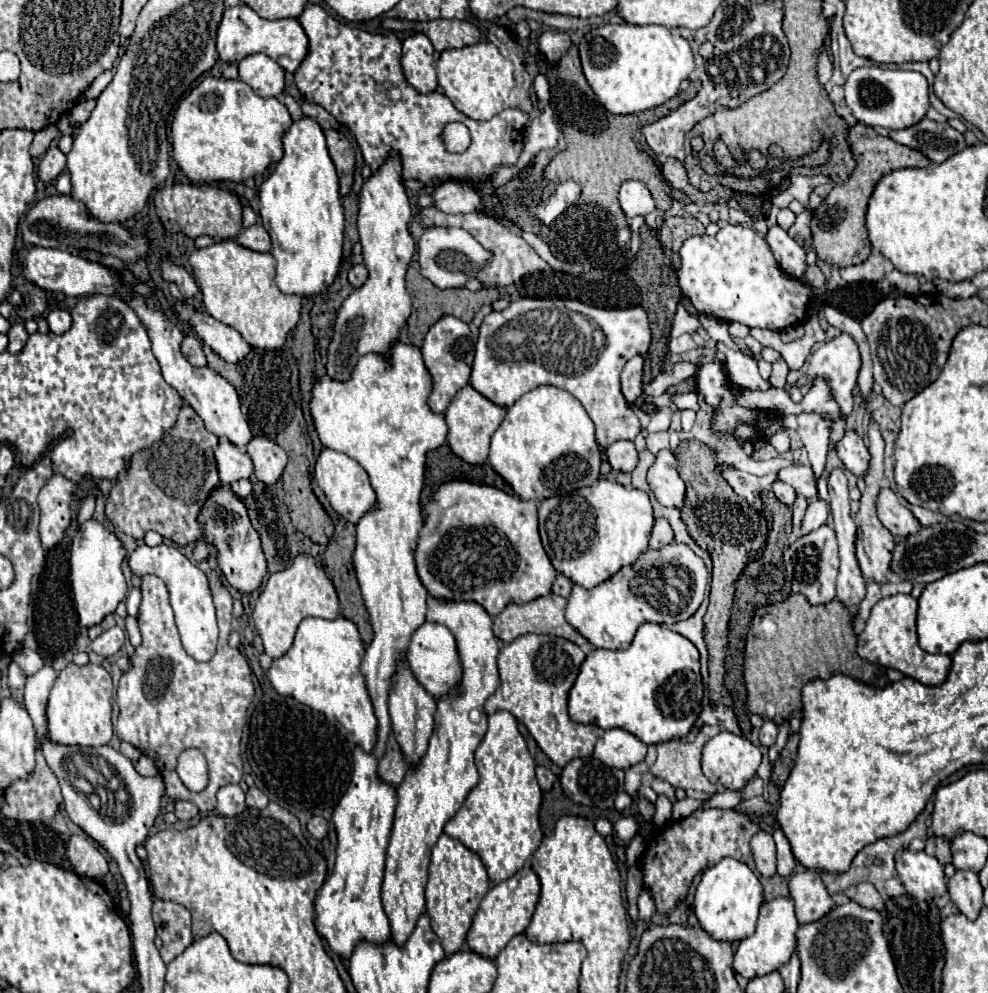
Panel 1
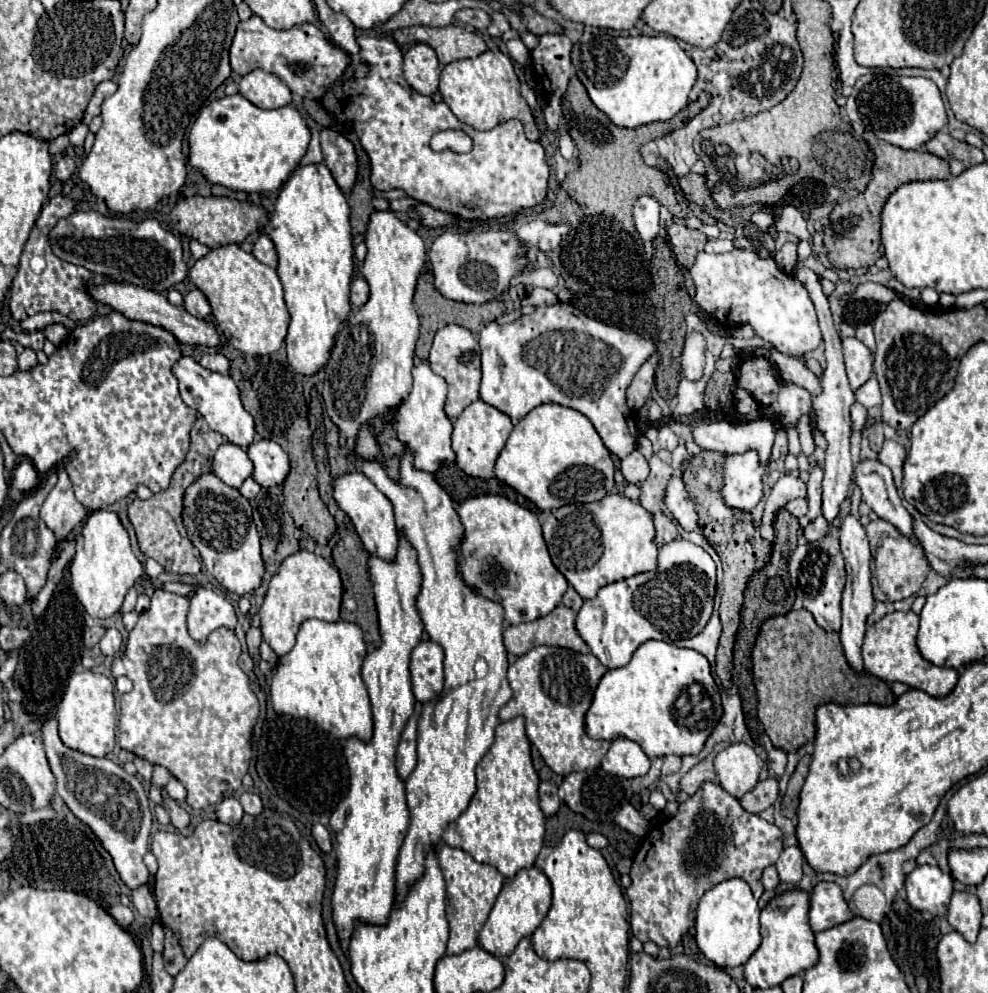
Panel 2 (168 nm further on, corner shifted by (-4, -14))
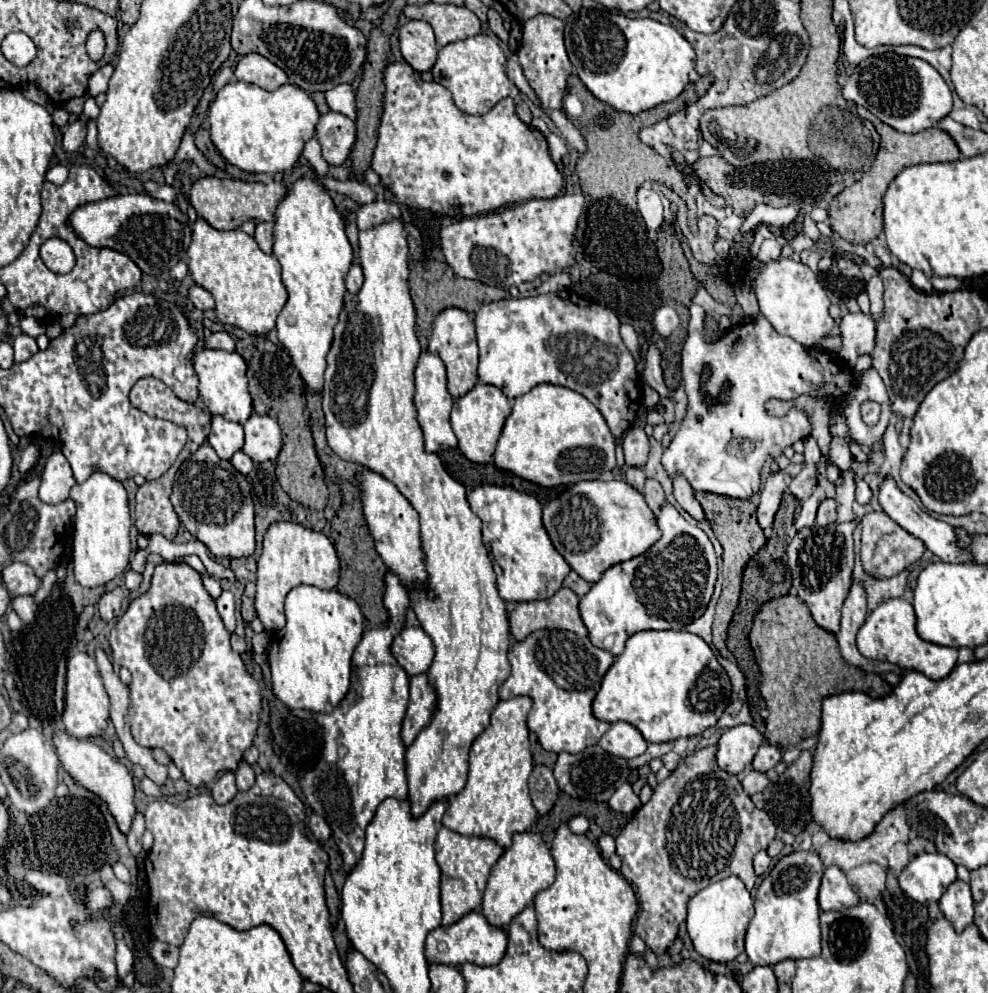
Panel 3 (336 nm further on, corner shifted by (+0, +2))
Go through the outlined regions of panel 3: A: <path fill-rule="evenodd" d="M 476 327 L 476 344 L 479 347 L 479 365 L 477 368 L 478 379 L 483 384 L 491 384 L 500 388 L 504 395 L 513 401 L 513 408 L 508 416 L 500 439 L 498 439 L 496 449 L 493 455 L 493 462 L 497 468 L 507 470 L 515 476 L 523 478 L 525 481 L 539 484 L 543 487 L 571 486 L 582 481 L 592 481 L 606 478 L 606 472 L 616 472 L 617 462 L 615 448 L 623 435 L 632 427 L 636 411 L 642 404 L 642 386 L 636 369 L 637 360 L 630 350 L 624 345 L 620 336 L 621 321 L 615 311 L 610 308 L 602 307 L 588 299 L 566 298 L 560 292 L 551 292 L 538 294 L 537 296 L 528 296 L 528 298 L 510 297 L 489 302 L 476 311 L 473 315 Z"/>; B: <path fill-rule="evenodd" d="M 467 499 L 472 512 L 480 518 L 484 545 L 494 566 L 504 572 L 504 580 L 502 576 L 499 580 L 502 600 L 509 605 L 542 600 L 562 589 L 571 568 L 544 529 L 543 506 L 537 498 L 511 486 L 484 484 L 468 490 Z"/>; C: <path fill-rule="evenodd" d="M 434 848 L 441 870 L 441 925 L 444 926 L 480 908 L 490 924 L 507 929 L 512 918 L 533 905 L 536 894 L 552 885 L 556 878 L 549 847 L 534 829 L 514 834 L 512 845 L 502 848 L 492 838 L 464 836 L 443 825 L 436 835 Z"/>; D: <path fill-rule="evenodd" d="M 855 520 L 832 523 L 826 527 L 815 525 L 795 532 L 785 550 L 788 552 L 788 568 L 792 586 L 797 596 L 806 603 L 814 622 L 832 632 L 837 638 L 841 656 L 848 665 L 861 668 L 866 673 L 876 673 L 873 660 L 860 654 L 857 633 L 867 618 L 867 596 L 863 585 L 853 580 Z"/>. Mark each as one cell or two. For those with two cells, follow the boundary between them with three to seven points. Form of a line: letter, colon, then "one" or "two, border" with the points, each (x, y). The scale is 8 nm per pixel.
A: two, border (513, 401), (538, 383), (569, 387), (581, 393), (599, 411), (612, 435), (619, 440)
B: one
C: two, border (505, 848), (491, 867), (481, 897), (480, 907)
D: two, border (853, 580), (843, 600), (839, 629), (835, 635)

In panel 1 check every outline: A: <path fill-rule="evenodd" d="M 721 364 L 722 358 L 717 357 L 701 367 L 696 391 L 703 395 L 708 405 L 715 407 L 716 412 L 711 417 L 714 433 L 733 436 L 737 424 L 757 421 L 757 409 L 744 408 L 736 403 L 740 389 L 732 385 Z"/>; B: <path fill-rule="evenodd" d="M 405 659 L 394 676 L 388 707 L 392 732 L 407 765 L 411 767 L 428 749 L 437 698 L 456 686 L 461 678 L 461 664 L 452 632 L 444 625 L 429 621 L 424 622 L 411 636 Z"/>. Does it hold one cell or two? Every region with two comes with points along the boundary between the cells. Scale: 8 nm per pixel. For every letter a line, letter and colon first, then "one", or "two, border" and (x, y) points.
A: one
B: two, border (406, 660), (413, 677), (436, 699)

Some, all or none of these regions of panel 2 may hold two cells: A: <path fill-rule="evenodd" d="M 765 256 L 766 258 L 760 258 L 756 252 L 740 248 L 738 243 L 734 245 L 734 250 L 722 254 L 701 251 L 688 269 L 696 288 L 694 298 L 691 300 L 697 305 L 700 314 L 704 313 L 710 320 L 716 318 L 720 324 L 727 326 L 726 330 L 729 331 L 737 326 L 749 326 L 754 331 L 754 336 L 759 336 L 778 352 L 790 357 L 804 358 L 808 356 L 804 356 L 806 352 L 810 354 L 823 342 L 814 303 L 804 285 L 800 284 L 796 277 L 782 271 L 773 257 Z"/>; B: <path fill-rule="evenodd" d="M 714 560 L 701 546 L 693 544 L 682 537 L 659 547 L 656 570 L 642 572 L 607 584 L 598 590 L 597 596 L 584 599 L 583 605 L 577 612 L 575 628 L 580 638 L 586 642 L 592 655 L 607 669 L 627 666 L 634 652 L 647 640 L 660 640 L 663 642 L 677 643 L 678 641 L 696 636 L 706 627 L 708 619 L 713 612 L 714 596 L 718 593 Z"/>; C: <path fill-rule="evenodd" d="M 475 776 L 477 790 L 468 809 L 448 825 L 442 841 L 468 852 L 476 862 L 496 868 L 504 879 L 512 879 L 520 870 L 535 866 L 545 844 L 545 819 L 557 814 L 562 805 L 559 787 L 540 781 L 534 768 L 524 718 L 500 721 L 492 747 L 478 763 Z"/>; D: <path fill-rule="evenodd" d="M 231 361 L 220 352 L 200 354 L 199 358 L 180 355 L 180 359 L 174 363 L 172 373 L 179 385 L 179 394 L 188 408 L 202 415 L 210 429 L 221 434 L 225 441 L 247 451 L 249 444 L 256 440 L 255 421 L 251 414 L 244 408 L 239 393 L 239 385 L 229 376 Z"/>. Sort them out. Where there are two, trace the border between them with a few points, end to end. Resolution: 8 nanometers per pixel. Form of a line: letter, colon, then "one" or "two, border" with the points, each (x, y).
A: one
B: one
C: two, border (541, 781), (538, 785), (539, 807), (546, 817)
D: two, border (198, 358), (198, 362), (204, 367), (218, 373), (228, 374)

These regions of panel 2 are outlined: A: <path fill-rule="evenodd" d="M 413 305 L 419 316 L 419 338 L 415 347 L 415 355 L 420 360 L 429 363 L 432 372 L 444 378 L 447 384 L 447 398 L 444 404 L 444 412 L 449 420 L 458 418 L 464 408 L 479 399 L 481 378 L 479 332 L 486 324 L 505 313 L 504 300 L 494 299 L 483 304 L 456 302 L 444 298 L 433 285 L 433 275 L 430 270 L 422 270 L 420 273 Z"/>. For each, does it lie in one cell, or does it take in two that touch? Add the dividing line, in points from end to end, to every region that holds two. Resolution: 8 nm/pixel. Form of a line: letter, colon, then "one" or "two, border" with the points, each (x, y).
A: two, border (477, 337), (465, 327), (461, 327), (457, 323), (449, 323), (433, 336), (427, 360)

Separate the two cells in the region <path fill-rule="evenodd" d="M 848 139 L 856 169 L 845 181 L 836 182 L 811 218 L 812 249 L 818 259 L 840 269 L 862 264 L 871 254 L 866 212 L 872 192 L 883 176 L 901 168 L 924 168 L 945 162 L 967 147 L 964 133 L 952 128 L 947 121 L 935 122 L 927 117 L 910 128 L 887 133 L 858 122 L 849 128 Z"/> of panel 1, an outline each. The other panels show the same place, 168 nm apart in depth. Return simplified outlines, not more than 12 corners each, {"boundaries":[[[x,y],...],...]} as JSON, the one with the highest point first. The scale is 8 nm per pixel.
{"boundaries":[[[924,117],[887,132],[942,163],[967,147],[964,133]],[[858,124],[856,169],[811,218],[818,259],[842,269],[871,254],[866,212],[879,180],[928,156]]]}

